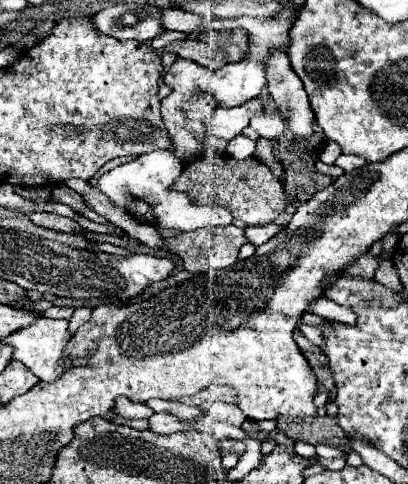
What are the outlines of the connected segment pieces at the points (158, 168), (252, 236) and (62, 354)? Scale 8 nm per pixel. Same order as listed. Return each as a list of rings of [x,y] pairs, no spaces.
[[[155,150],[105,172],[99,178],[97,190],[139,224],[151,224],[155,228],[171,228],[179,232],[231,224],[233,216],[231,212],[227,212],[227,208],[201,206],[195,204],[191,198],[187,198],[187,192],[173,190],[173,182],[181,176],[181,172],[183,164],[171,154],[171,150]]]
[[[277,224],[253,226],[253,228],[245,228],[245,238],[247,238],[249,244],[261,246],[261,244],[265,244],[269,238],[273,238],[279,230],[281,230],[281,226],[277,226]]]
[[[39,316],[39,320],[7,338],[3,338],[3,344],[13,346],[13,358],[23,362],[35,376],[39,376],[43,382],[57,380],[67,368],[73,368],[75,364],[87,364],[91,356],[87,358],[71,358],[65,350],[73,334],[69,332],[69,320],[51,320],[45,316]]]

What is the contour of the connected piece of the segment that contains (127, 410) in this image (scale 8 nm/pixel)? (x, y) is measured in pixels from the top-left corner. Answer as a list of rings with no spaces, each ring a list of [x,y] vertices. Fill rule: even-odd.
[[[123,396],[123,398],[115,400],[113,414],[119,416],[119,418],[143,418],[143,420],[149,420],[153,416],[153,410],[147,408],[141,402],[131,402],[129,398]]]

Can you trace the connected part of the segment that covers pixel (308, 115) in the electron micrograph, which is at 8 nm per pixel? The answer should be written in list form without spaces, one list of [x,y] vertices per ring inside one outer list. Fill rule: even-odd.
[[[275,48],[265,56],[265,76],[269,94],[275,100],[279,112],[287,118],[291,132],[299,138],[309,138],[313,134],[311,122],[315,114],[309,106],[303,82],[291,68],[285,50]]]

